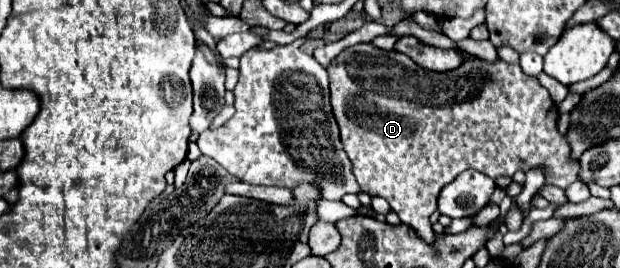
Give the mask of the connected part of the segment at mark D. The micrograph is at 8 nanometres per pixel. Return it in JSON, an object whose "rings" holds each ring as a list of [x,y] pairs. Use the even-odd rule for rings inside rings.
{"rings":[[[356,43],[346,47],[328,65],[328,77],[332,111],[340,125],[344,151],[354,163],[360,189],[368,195],[384,197],[400,221],[414,227],[428,243],[434,239],[430,215],[436,211],[438,193],[466,169],[476,169],[498,179],[544,163],[548,183],[568,189],[576,181],[580,167],[572,163],[568,143],[564,143],[564,135],[556,129],[558,109],[538,77],[526,75],[520,65],[474,59],[464,61],[456,71],[432,73],[418,67],[404,53],[382,51],[370,43]]]}

